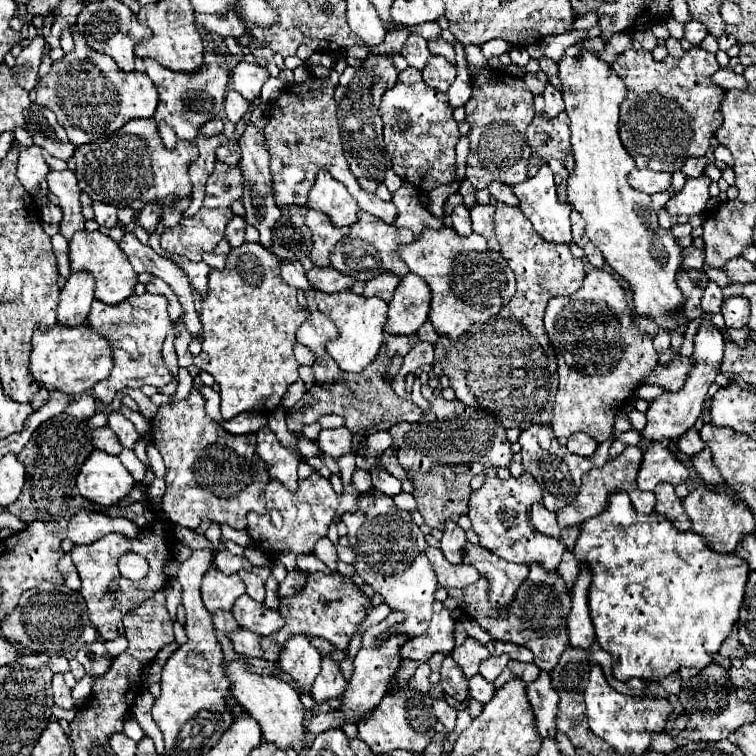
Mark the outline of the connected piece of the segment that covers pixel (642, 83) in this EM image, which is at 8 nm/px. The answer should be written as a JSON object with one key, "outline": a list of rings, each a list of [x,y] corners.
{"outline":[[[693,46],[683,58],[675,60],[667,56],[665,60],[653,60],[647,50],[627,50],[615,62],[613,70],[627,84],[627,98],[621,106],[619,134],[627,152],[637,162],[637,168],[649,168],[659,172],[675,172],[689,156],[705,156],[709,150],[709,140],[719,128],[719,102],[723,100],[723,88],[711,82],[711,74],[719,70],[715,54]]]}

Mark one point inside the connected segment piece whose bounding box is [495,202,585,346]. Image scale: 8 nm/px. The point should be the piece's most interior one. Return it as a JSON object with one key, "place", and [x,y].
{"place":[543,269]}

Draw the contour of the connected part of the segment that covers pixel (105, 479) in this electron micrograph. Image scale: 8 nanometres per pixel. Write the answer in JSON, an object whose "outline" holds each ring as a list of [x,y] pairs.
{"outline":[[[93,450],[77,474],[77,490],[81,496],[99,504],[117,504],[129,494],[135,480],[117,456]]]}

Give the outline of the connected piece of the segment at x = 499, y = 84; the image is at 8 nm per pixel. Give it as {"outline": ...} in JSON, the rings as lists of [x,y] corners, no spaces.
{"outline":[[[489,66],[481,68],[477,76],[471,78],[471,88],[471,100],[465,104],[465,122],[471,126],[467,134],[467,180],[473,184],[475,190],[487,188],[493,180],[505,184],[523,182],[523,178],[527,178],[527,166],[531,156],[525,130],[535,116],[533,94],[527,90],[521,78],[491,70]]]}

